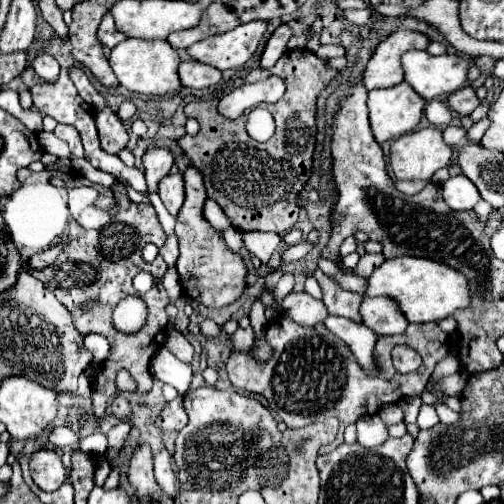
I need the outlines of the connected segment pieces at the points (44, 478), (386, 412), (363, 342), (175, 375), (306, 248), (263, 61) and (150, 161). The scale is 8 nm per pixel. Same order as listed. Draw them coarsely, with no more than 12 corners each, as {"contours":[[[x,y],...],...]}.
{"contours":[[[53,449],[31,455],[31,477],[43,491],[65,483],[67,469]],[[387,405],[379,417],[389,427],[403,421],[399,405]],[[345,317],[323,323],[347,343],[363,369],[371,369],[371,351],[379,335]],[[165,347],[153,357],[151,373],[179,395],[193,381],[193,367]],[[301,241],[281,255],[282,263],[298,261],[315,247],[311,241]],[[281,25],[267,41],[260,59],[263,69],[273,67],[287,52],[293,37],[289,25]],[[153,147],[143,155],[149,191],[173,167],[171,149]]]}

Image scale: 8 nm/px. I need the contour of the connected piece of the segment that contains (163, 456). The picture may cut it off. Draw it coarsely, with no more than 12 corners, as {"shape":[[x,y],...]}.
{"shape":[[169,451],[157,453],[155,479],[171,499],[179,487]]}

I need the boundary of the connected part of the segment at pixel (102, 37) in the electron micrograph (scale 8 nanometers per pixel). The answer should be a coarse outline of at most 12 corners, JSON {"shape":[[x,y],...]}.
{"shape":[[111,15],[101,21],[97,37],[115,47],[125,35],[115,29]]}

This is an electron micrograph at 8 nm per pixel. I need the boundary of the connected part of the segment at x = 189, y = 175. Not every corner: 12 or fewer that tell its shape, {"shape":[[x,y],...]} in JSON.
{"shape":[[199,169],[183,171],[177,271],[185,295],[225,307],[247,267],[203,219]]}

